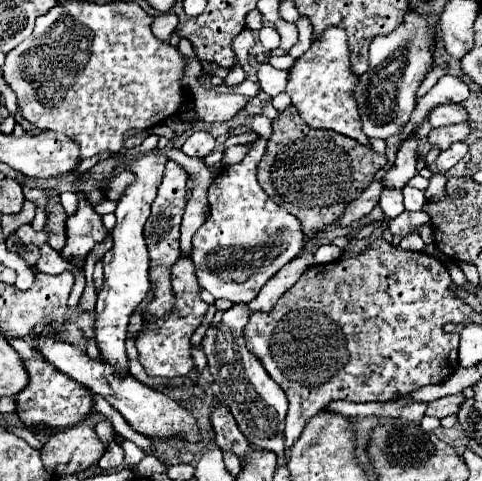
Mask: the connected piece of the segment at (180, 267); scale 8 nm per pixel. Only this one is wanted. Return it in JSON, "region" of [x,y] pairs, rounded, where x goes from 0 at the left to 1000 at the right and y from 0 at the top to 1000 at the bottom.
{"region":[[[373,534],[365,551],[357,555],[357,597],[365,613],[365,634],[361,651],[336,659],[336,663],[303,663],[303,688],[282,705],[282,726],[286,726],[286,751],[295,755],[303,780],[311,784],[382,784],[398,763],[398,742],[394,742],[394,701],[407,688],[407,680],[419,672],[432,630],[423,630],[411,613],[415,593],[402,572],[402,551],[390,534]]]}

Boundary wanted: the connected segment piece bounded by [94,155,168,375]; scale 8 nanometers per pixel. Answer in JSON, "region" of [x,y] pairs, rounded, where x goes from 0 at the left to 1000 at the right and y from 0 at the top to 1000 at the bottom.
{"region":[[[299,322],[278,335],[270,335],[270,356],[282,364],[282,376],[257,397],[257,405],[245,418],[241,430],[241,468],[232,476],[232,518],[216,526],[216,593],[203,609],[203,630],[195,642],[199,672],[195,672],[195,705],[199,721],[207,726],[212,751],[224,759],[237,759],[245,775],[270,775],[266,771],[266,742],[257,730],[257,705],[261,705],[261,676],[274,655],[274,647],[295,630],[303,609],[311,605],[307,584],[307,522],[295,493],[299,464],[311,447],[311,426],[324,410],[324,393],[336,376],[340,343],[349,326],[344,322]]]}

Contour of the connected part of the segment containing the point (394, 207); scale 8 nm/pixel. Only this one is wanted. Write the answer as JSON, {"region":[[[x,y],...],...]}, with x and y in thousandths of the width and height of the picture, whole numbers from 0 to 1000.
{"region":[[[797,389],[793,410],[788,410],[788,430],[793,430],[793,439],[797,439],[797,447],[801,447],[805,455],[826,451],[826,447],[838,439],[838,426],[834,426],[834,397],[830,397],[830,393]]]}

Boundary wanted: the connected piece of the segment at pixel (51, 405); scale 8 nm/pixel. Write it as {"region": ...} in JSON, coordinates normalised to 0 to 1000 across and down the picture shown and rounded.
{"region":[[[87,742],[54,746],[50,763],[62,780],[62,800],[46,809],[33,825],[37,863],[58,888],[141,888],[170,875],[191,854],[191,830],[183,813],[141,780],[112,767],[112,759],[95,755]]]}

